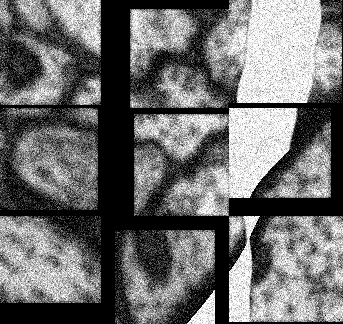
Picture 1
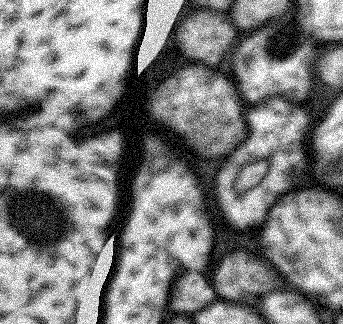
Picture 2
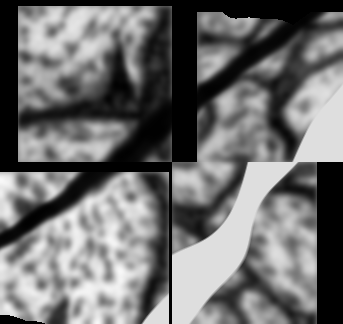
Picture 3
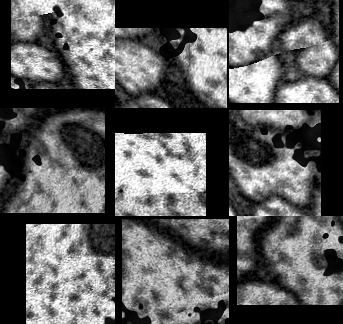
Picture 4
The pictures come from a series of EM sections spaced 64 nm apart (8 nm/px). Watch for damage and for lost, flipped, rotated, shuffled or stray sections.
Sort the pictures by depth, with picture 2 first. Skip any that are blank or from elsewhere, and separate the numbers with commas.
2, 3, 4, 1

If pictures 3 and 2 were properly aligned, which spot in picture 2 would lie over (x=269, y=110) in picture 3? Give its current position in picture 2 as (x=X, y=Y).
(x=301, y=131)

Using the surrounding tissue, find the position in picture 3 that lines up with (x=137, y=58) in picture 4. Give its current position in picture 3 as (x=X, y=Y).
(x=211, y=58)

